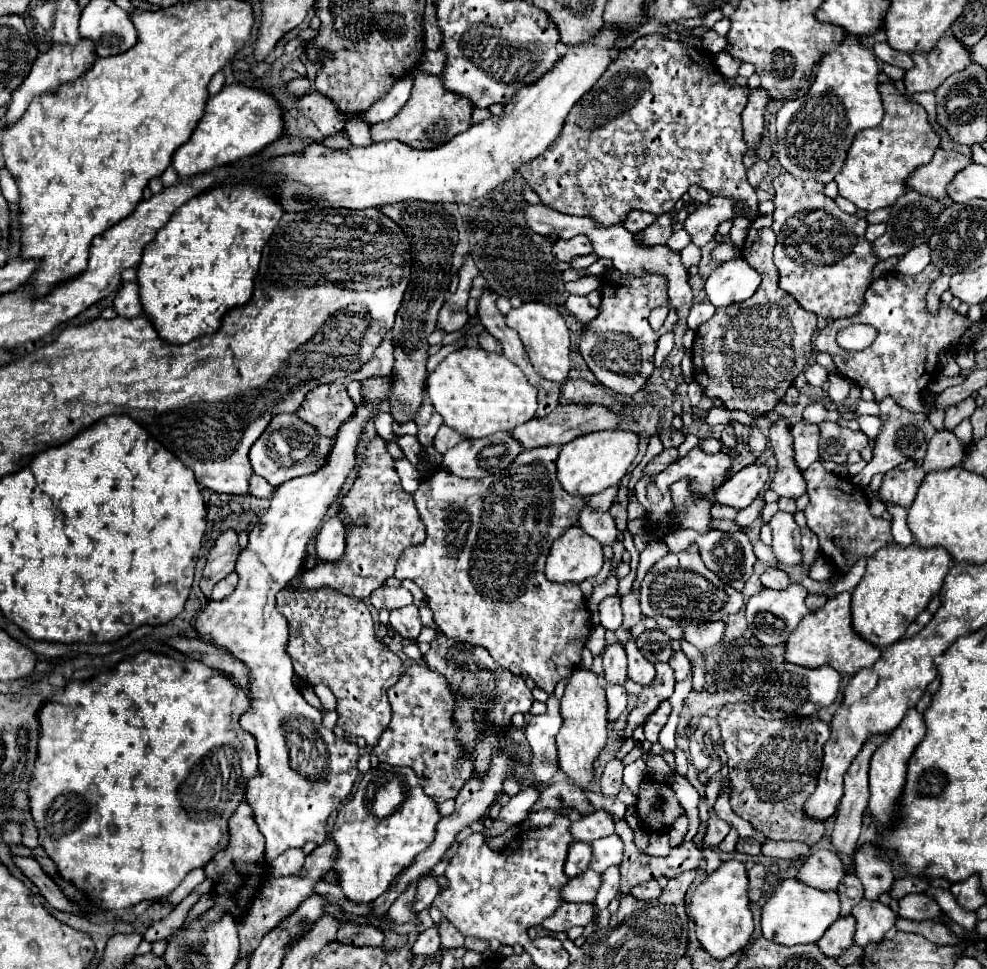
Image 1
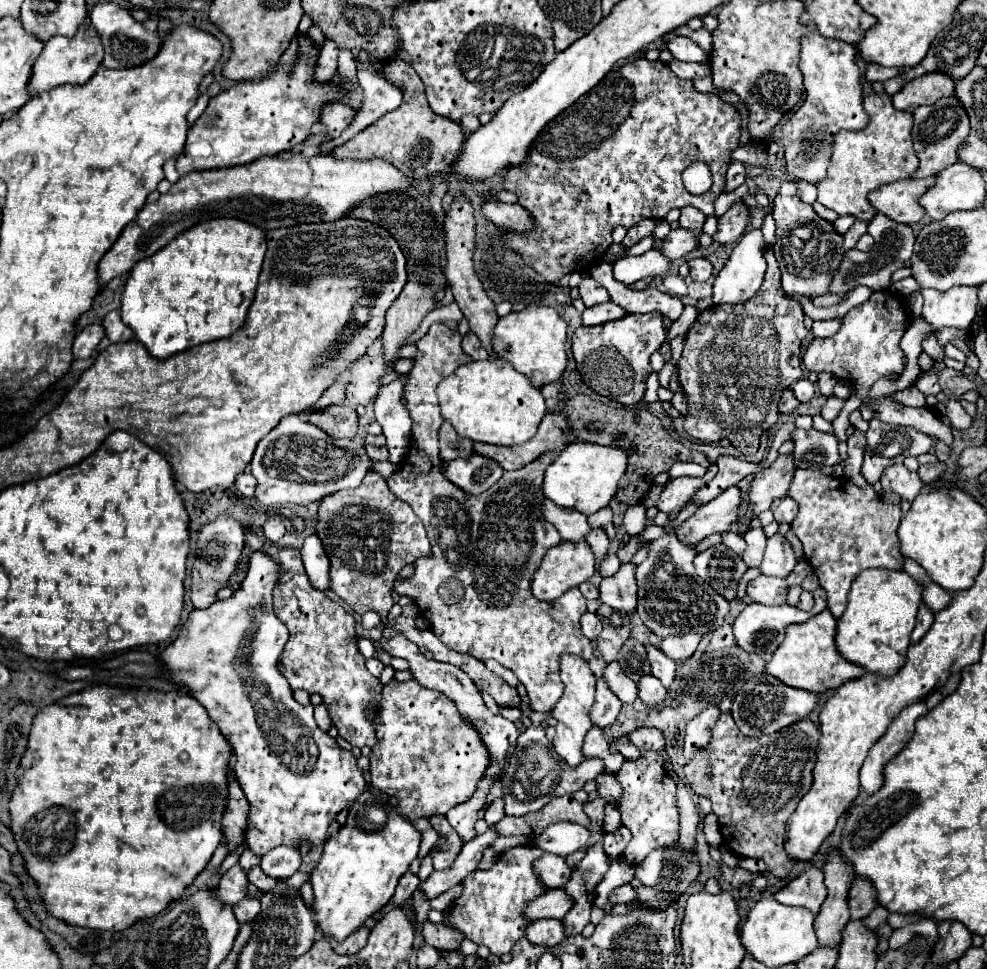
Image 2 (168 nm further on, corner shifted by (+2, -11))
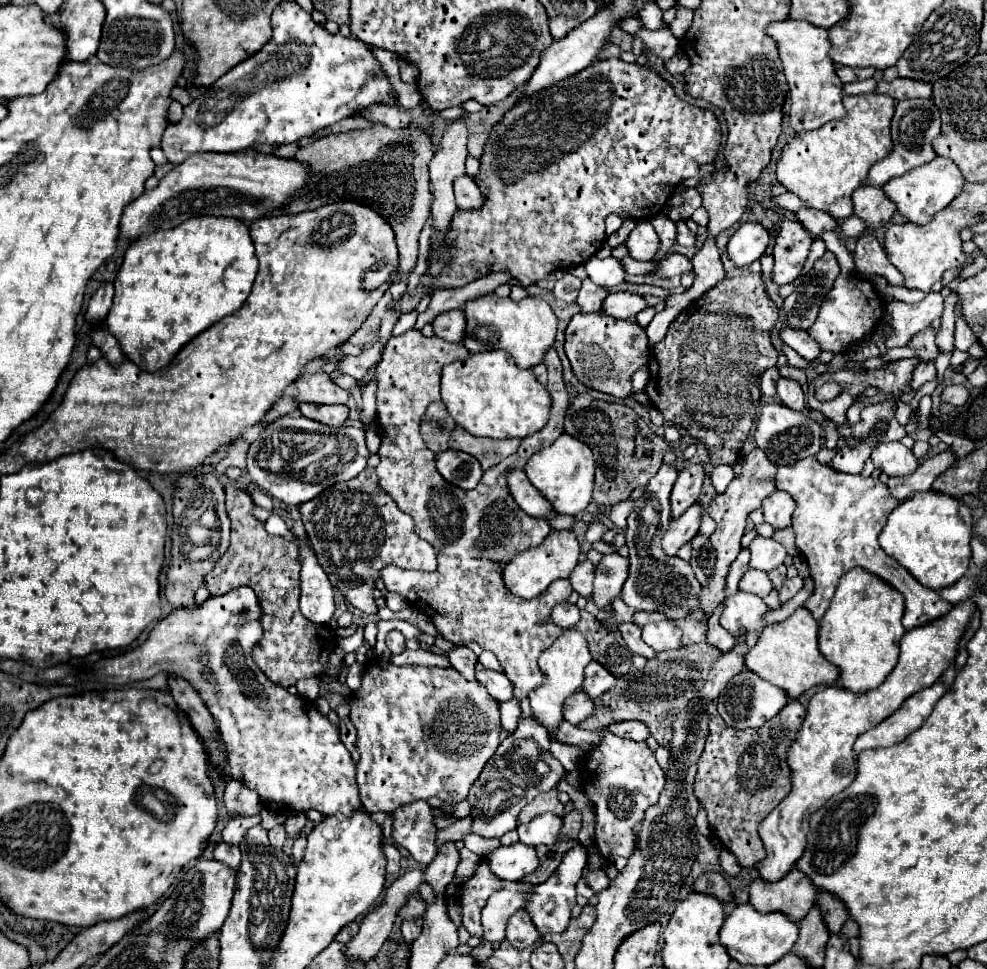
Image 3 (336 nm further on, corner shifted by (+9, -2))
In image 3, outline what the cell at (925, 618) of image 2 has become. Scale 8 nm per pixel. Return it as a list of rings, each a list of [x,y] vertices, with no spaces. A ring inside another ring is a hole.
[[[808,457],[796,461],[794,465],[778,467],[774,483],[776,489],[790,493],[792,499],[798,503],[792,517],[792,529],[796,535],[796,547],[806,559],[814,581],[814,593],[808,597],[804,607],[812,613],[816,621],[820,621],[826,613],[840,577],[854,567],[862,567],[878,575],[904,597],[906,609],[902,625],[906,631],[918,625],[928,625],[954,607],[952,603],[944,601],[936,591],[922,587],[904,567],[896,565],[896,561],[884,555],[884,551],[880,549],[878,535],[884,529],[888,515],[898,505],[898,501],[890,495],[888,487],[880,479],[864,479],[862,475],[840,473],[830,465],[820,463],[816,457]]]

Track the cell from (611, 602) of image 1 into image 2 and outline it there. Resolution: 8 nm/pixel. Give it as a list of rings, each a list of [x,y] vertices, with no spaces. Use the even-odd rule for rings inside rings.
[[[587,612],[587,614],[581,618],[581,628],[583,628],[583,634],[593,642],[593,640],[597,640],[597,636],[599,636],[601,630],[603,630],[603,620],[601,620],[599,614]]]

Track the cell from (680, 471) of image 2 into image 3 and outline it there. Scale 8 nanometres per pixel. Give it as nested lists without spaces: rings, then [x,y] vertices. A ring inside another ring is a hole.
[[[662,463],[660,471],[646,485],[642,497],[634,501],[626,529],[626,543],[630,547],[630,573],[622,587],[622,599],[628,607],[636,611],[660,611],[668,619],[682,619],[690,615],[698,605],[698,595],[702,589],[690,563],[680,561],[680,557],[664,555],[660,547],[660,539],[670,523],[670,491],[676,475],[678,471],[674,465]]]

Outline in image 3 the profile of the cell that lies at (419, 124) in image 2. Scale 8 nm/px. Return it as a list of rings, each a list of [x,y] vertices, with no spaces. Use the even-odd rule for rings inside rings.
[[[372,125],[366,131],[350,131],[340,135],[328,135],[306,145],[298,145],[298,151],[292,159],[300,163],[308,163],[312,167],[312,179],[308,179],[308,191],[300,193],[300,199],[294,199],[284,207],[284,213],[294,215],[310,209],[318,209],[328,205],[330,201],[356,201],[362,203],[376,213],[380,213],[394,229],[396,243],[400,251],[400,275],[412,273],[416,267],[418,257],[418,235],[428,221],[430,205],[432,205],[432,191],[430,191],[430,177],[428,177],[428,163],[434,157],[430,135],[422,133],[414,127],[404,129],[390,129],[386,125]]]

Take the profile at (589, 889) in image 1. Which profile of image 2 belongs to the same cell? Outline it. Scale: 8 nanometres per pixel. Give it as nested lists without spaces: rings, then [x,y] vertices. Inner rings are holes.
[[[563,888],[547,890],[537,900],[531,900],[531,904],[527,906],[527,918],[529,920],[539,920],[539,918],[563,920],[561,916],[565,916],[571,910],[573,902],[575,900],[571,900],[571,896],[567,896],[567,892]]]

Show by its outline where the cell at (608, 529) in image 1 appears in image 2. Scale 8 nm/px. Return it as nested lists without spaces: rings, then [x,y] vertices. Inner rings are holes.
[[[545,500],[543,502],[543,516],[551,524],[555,524],[555,528],[559,530],[559,534],[561,534],[563,540],[579,542],[579,540],[585,540],[587,534],[591,532],[591,526],[587,522],[587,516],[575,512],[573,508],[557,506],[551,500]]]

